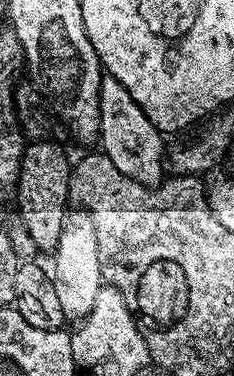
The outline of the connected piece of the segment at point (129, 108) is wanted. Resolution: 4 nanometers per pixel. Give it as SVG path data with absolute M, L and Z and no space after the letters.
M103 77L98 103L100 104L98 136L101 153L106 154L108 160L112 160L112 164L116 164L120 172L124 172L124 176L143 182L146 186L157 187L164 178L163 131L156 129L152 120L146 118L146 113L140 108L140 104L132 100L130 93L115 78Z

